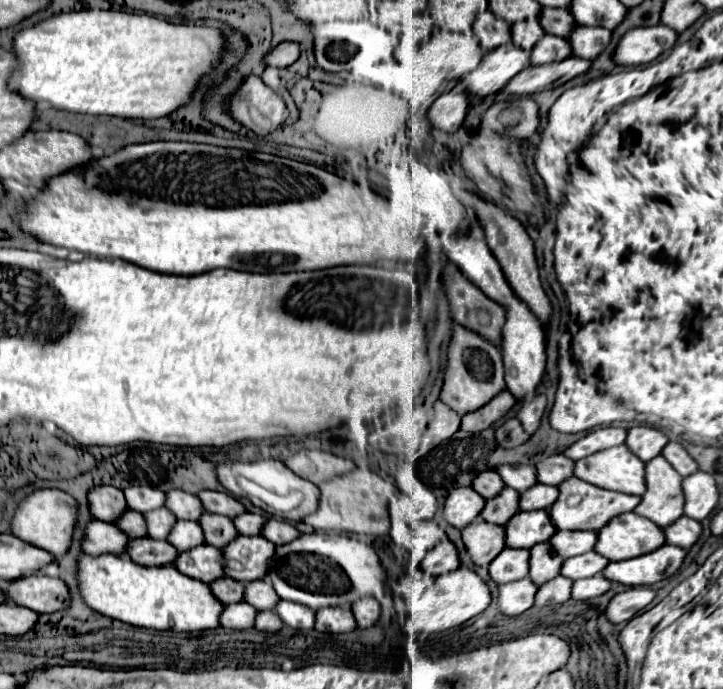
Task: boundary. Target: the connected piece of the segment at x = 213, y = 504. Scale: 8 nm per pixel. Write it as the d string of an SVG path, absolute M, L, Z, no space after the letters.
M204 490L198 494L198 498L202 500L206 512L214 512L214 514L224 514L224 516L240 516L246 512L244 504L240 500L236 500L232 494L228 492L212 492L212 490Z

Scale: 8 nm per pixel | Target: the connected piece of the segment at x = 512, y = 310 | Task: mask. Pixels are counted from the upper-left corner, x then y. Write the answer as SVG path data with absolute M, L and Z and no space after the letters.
M516 298L516 302L506 310L506 324L502 336L504 336L502 356L506 368L506 386L510 388L516 400L526 400L542 382L546 370L546 344L540 322L520 298Z

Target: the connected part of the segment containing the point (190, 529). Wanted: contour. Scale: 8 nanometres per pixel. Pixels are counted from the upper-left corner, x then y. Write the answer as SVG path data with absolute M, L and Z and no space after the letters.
M178 520L168 536L168 542L174 544L180 552L186 552L186 550L196 548L198 544L204 544L204 534L202 534L202 528L198 526L198 522Z

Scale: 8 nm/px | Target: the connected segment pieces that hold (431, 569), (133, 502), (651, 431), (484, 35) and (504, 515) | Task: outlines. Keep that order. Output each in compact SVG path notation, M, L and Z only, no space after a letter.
M444 540L442 544L438 544L438 548L430 550L428 556L422 562L424 572L432 574L432 576L440 576L452 570L460 568L460 558L458 558L458 550L450 540Z
M152 486L126 488L124 496L126 496L126 502L128 502L128 508L142 512L142 514L156 510L156 508L162 508L164 502L166 502L166 494L158 488L152 488Z
M634 426L634 428L628 430L626 444L642 462L650 462L668 444L668 436L658 428Z
M482 12L476 18L474 24L474 34L482 40L482 44L486 44L486 48L498 48L502 44L508 44L512 40L510 34L510 24L498 16L494 16L492 12Z
M506 488L496 498L488 500L482 518L494 524L506 524L518 512L520 512L520 492L514 488Z

